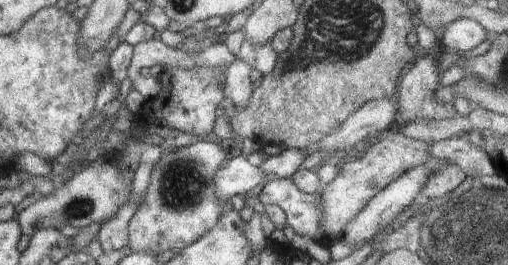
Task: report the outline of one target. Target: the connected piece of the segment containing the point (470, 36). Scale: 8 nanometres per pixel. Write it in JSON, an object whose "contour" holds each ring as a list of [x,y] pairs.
{"contour":[[[463,17],[446,27],[439,43],[444,52],[453,51],[465,54],[475,49],[485,39],[487,39],[486,29],[480,23]]]}

